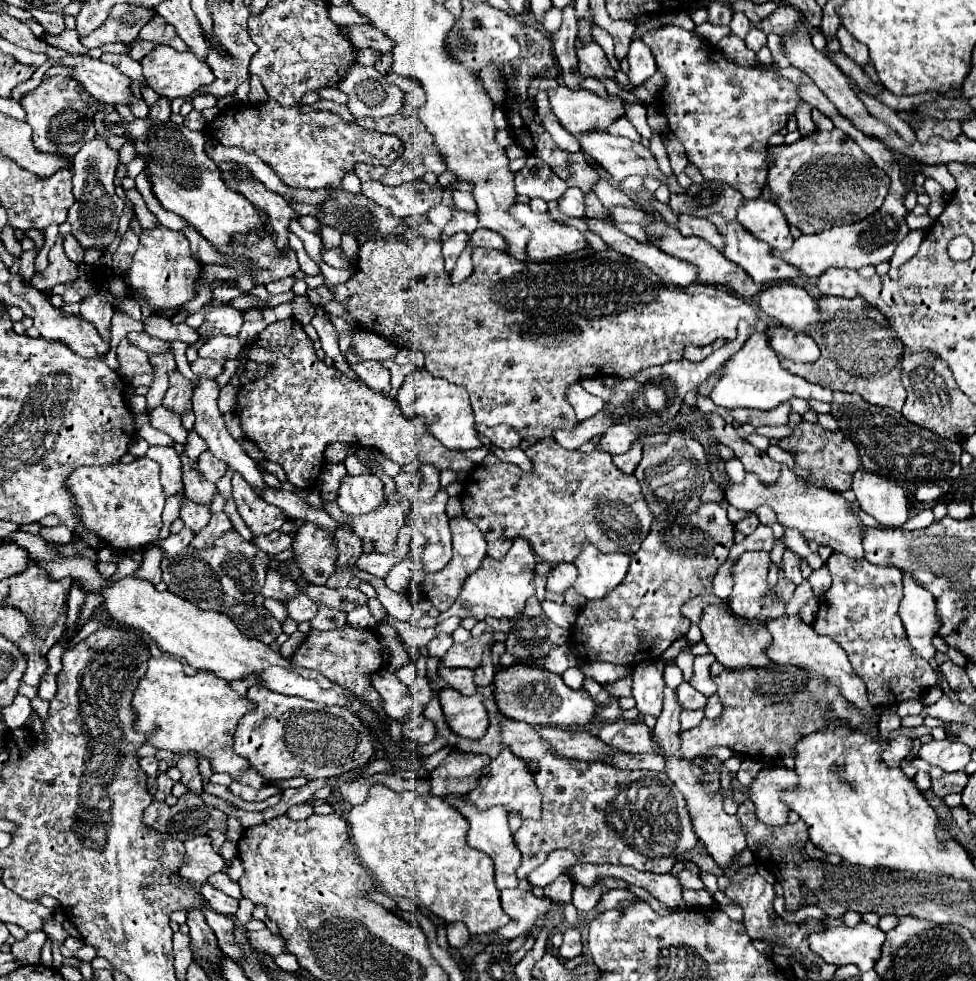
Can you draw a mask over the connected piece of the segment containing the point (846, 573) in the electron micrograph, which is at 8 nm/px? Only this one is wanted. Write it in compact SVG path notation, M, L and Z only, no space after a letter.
M832 554L828 558L828 568L832 574L832 586L820 600L820 610L812 628L818 634L830 636L844 648L852 670L866 684L868 700L872 706L892 706L902 700L918 700L920 696L924 696L928 688L936 686L938 678L932 666L912 652L912 646L908 644L904 632L904 624L898 616L898 604L902 600L902 572L894 566L874 566L868 560L854 560L844 554Z

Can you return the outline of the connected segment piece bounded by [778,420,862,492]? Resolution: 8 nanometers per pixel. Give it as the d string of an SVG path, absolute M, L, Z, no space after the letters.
M804 420L798 426L794 426L792 434L782 438L778 446L782 450L786 450L786 452L794 452L796 454L796 464L800 468L808 468L812 472L812 476L808 478L810 484L816 484L816 486L822 486L822 488L830 488L834 492L850 490L854 472L862 470L860 454L856 452L856 446L852 444L852 440L848 440L842 434L842 430L830 432L830 430L824 430L820 424L812 424L812 422Z

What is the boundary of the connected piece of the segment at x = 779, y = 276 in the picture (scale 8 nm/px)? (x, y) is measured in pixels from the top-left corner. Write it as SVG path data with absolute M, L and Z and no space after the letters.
M718 214L708 216L708 220L716 226L716 230L720 232L720 236L724 238L724 250L722 250L722 254L724 254L728 260L736 262L738 266L742 266L742 268L752 276L752 280L754 280L756 284L770 284L770 282L778 282L778 280L780 280L780 282L792 282L792 280L796 280L796 278L802 276L800 270L796 270L794 266L786 264L784 260L772 256L772 254L770 254L772 248L770 248L768 244L764 244L762 240L756 240L750 232L746 232L746 230L738 224L738 220L726 220L726 218L718 216Z

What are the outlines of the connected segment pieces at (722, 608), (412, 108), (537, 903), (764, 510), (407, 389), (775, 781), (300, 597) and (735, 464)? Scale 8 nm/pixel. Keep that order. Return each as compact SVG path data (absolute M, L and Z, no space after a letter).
M728 602L706 606L700 620L700 630L704 636L704 642L708 644L710 652L716 656L716 660L724 666L766 666L770 660L764 656L764 648L770 644L772 636L766 628L766 624L758 618L752 618L748 622L742 622L740 616L730 612Z
M380 56L378 62L374 64L376 70L380 74L384 74L384 78L388 78L390 84L396 84L402 92L404 92L404 102L402 102L402 112L396 112L394 116L390 118L358 118L356 122L360 122L364 128L368 130L376 130L376 132L382 132L382 134L394 134L402 140L404 144L404 154L400 156L400 160L396 160L392 166L388 168L380 168L380 166L366 166L366 164L360 164L360 168L356 168L356 176L360 178L360 182L368 182L368 180L376 180L376 182L382 182L382 184L404 184L404 182L412 182L416 178L422 178L426 172L434 172L434 174L442 174L446 170L446 164L444 164L444 158L440 154L440 150L434 146L434 136L424 128L422 120L418 118L418 110L420 106L424 104L426 100L426 94L424 94L424 88L422 84L416 80L416 78L408 78L408 76L398 76L398 74L392 74L392 56Z
M520 888L504 890L500 894L500 900L504 912L512 918L512 924L498 930L498 936L504 940L512 940L530 932L536 920L542 918L552 908L552 900L536 898L532 892L524 892Z
M760 506L760 508L756 510L756 514L758 514L758 518L760 518L762 524L766 524L766 526L770 526L770 528L774 530L774 536L776 536L776 538L780 538L780 536L784 534L784 528L778 524L776 514L774 514L768 506Z
M416 368L406 378L404 386L398 390L396 400L408 418L422 416L424 422L428 424L428 430L432 432L432 436L438 438L446 448L450 448L450 450L472 450L472 448L482 446L482 440L478 438L478 432L476 432L474 412L472 412L468 392L464 390L464 386L452 384L444 378L434 378L428 370Z
M766 766L748 786L748 796L756 806L758 818L768 826L782 826L788 820L788 806L780 800L784 788L796 786L796 772L786 766Z
M298 592L294 598L290 598L288 602L284 602L288 616L296 622L304 622L304 620L312 620L316 614L316 604L302 592Z
M733 458L732 460L727 461L725 467L726 472L732 481L740 483L744 480L746 472L739 459Z

